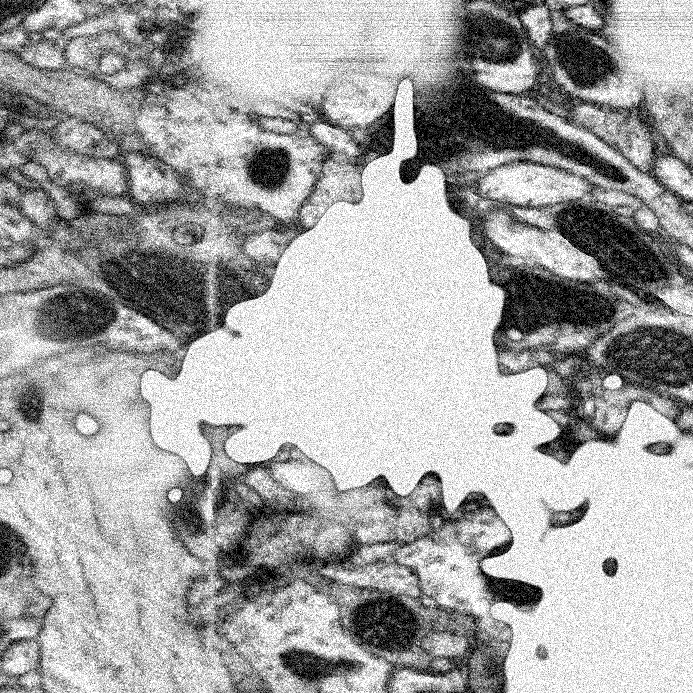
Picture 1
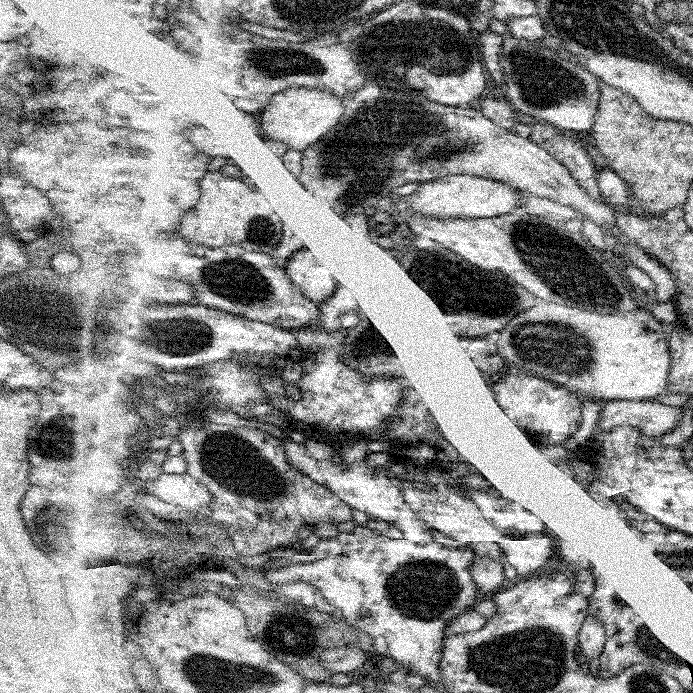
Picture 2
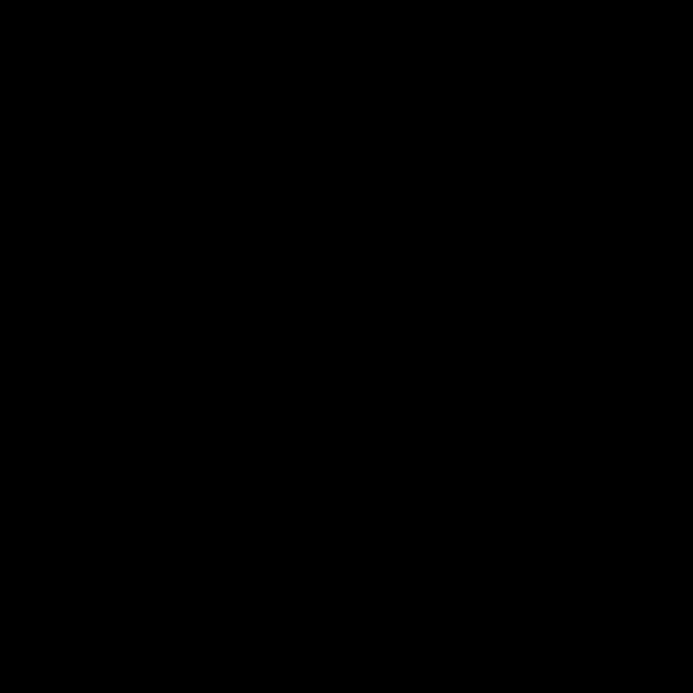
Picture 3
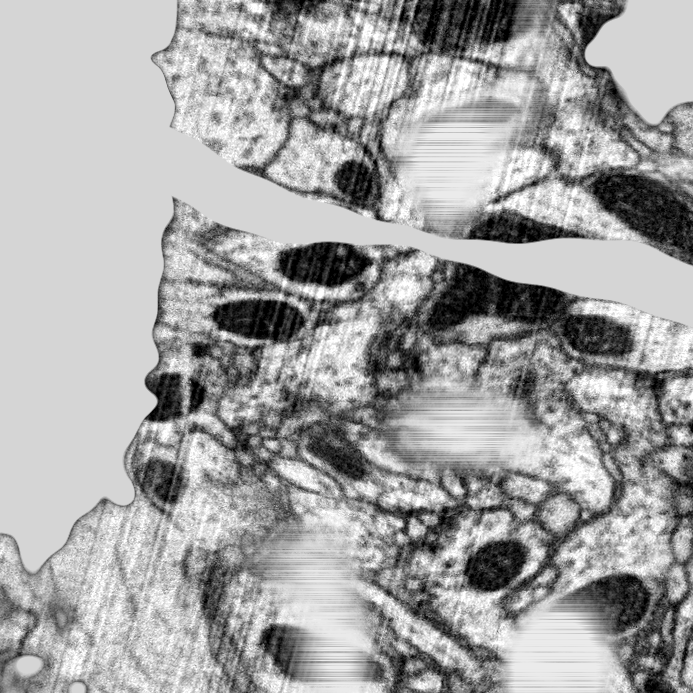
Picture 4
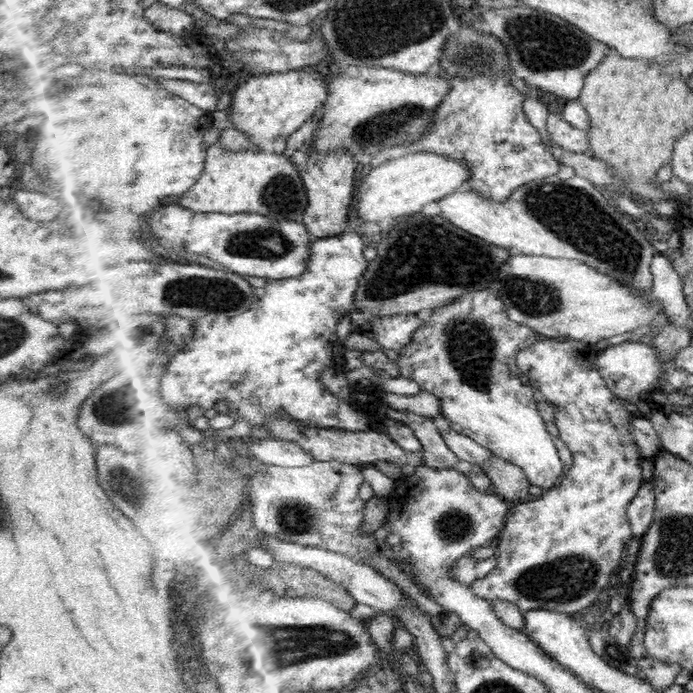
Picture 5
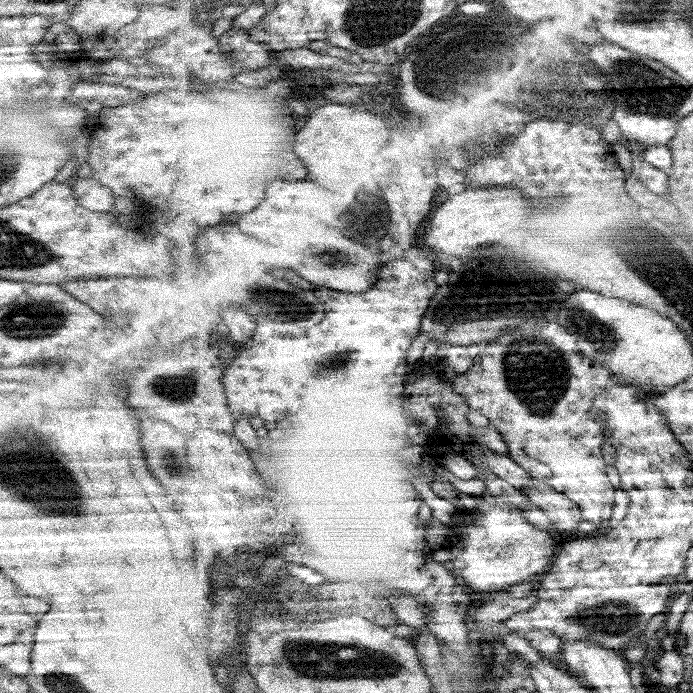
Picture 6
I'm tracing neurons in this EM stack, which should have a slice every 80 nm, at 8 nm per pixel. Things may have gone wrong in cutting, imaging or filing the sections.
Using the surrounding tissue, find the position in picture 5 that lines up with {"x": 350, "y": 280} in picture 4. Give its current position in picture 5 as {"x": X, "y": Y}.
{"x": 291, "y": 259}

